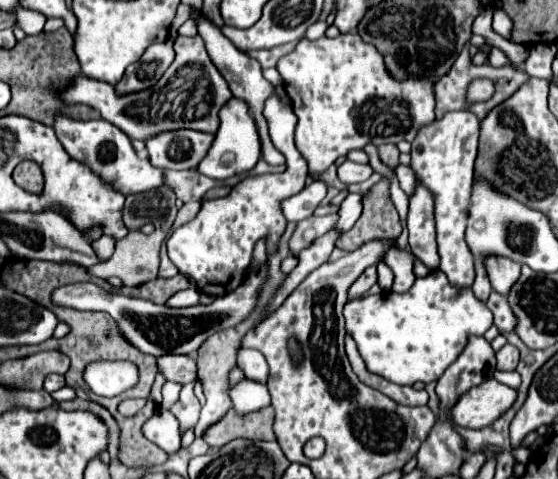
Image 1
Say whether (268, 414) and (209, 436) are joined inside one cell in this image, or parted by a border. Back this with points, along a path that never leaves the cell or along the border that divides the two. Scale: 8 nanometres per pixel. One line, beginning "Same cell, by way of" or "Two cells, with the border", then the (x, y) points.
Same cell, by way of (238, 430)

